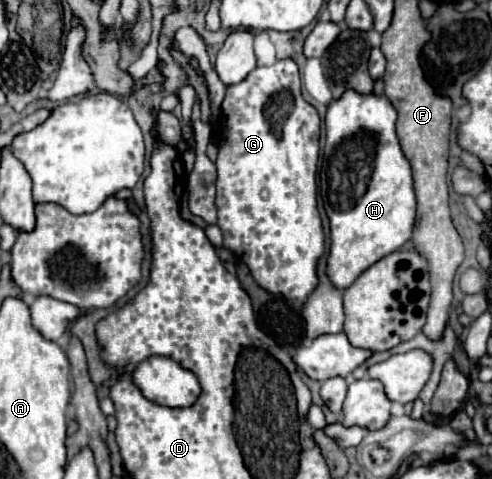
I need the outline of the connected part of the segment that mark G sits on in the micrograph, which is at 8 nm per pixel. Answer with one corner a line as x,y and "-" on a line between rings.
282,59
270,67
256,67
244,81
226,89
220,119
216,225
222,231
222,247
230,249
248,265
254,281
262,289
304,301
318,285
316,263
324,253
324,231
316,200
320,117
318,111
302,97
298,65
292,59

